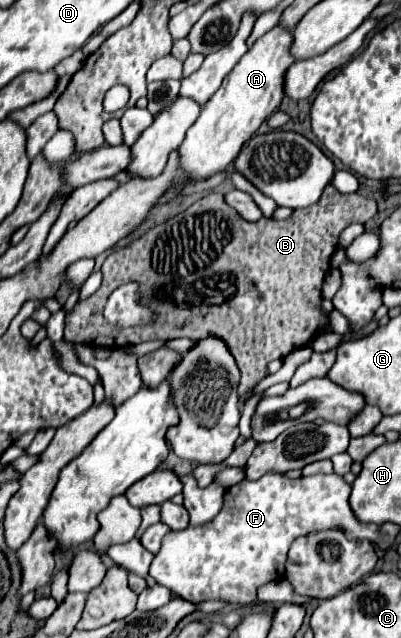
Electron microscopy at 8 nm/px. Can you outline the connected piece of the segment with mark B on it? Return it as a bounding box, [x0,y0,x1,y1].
[64,186,376,396]

